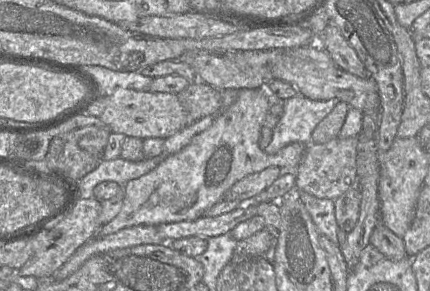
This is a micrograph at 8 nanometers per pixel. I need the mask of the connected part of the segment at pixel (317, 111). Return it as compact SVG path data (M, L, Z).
M302 95L283 100L282 117L274 127L272 140L264 151L267 154L276 154L293 142L309 146L313 143L314 129L337 103L337 99L318 101Z

